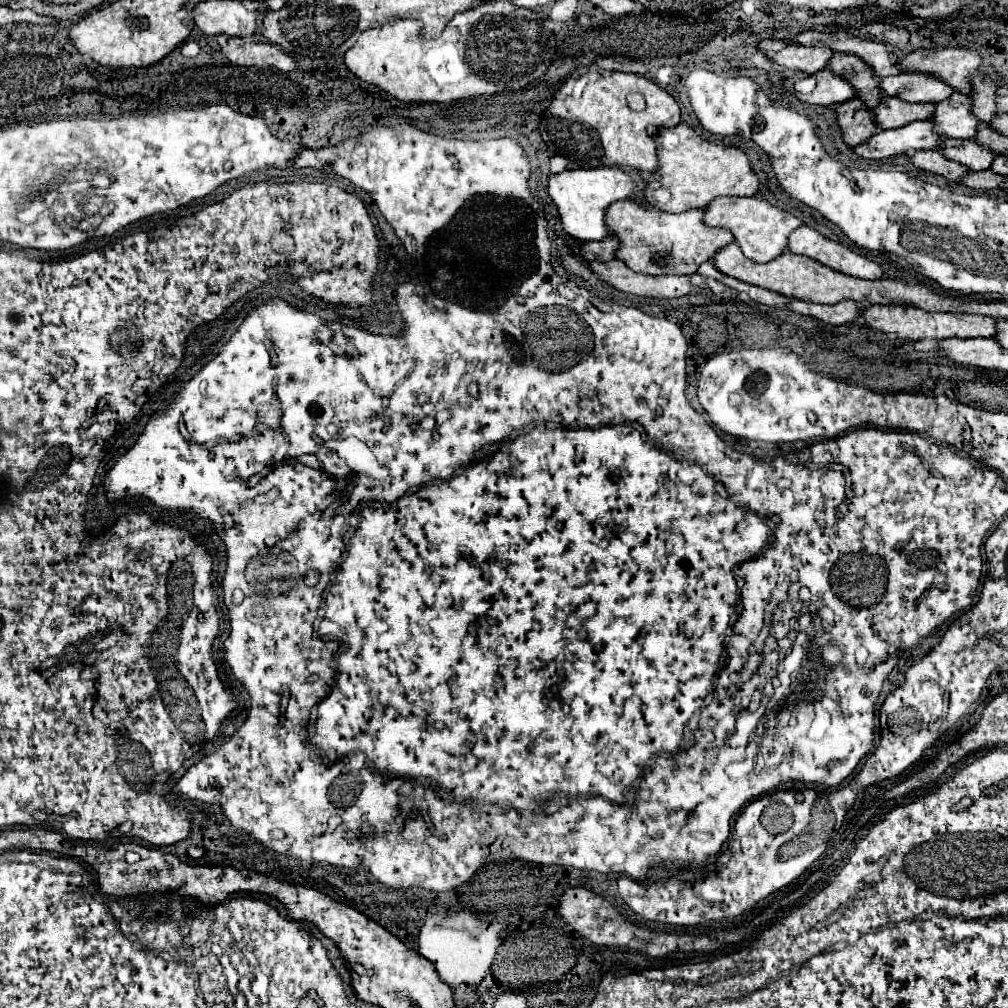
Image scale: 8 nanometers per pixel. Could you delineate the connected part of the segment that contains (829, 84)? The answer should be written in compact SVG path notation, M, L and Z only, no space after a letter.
M820 70L814 74L818 80L818 86L810 94L796 94L798 100L808 102L808 104L820 104L820 106L830 106L830 104L840 104L850 98L854 98L854 86L846 82L840 74L834 74L830 70Z

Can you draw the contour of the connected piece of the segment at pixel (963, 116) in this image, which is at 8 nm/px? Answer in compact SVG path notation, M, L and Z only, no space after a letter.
M954 92L948 100L938 102L938 108L934 110L932 120L936 122L936 128L944 136L964 136L974 138L978 118L974 118L974 112L970 110L970 94Z

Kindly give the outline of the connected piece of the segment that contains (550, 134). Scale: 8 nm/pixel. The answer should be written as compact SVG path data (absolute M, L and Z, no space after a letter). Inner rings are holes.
M592 64L578 68L572 74L580 76L564 80L538 126L548 148L556 154L570 156L582 168L628 166L650 174L658 170L658 156L654 142L648 136L648 126L678 126L682 118L676 100L654 82L630 72L600 70L596 64ZM630 92L640 92L646 98L646 108L642 112L628 106L626 98ZM600 144L604 150L602 156Z

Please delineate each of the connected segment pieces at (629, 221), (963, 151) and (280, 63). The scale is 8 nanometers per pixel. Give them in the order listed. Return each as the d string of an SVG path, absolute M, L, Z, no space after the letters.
M634 200L614 202L606 210L606 224L616 232L620 240L620 250L616 258L624 260L632 270L662 276L662 274L694 274L698 266L706 260L712 260L714 254L734 242L734 236L726 228L710 228L702 222L704 210L688 210L680 214L660 212L656 206L642 206Z
M950 138L950 142L944 142L942 154L950 160L966 164L970 170L988 170L990 164L994 162L994 154L986 150L984 146L978 146L974 140L960 140L960 138Z
M230 38L222 54L236 66L274 66L282 72L290 72L298 66L296 58L286 54L272 42L256 42L246 38Z

